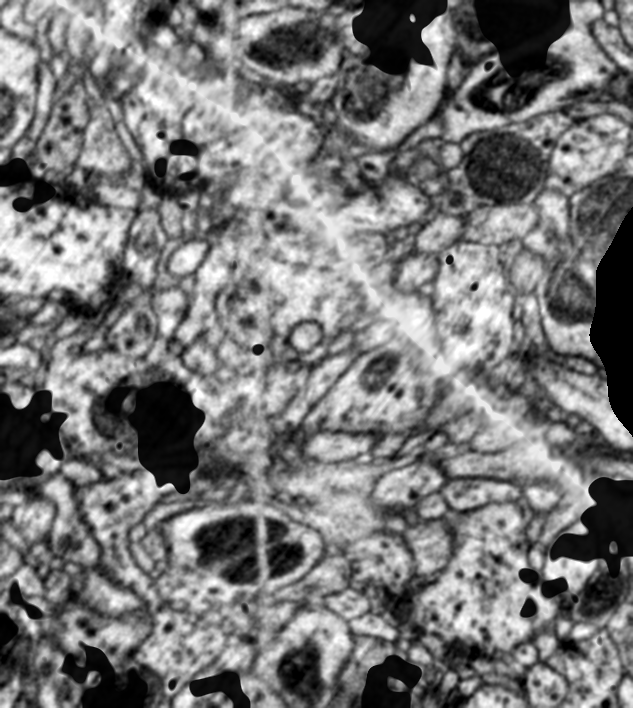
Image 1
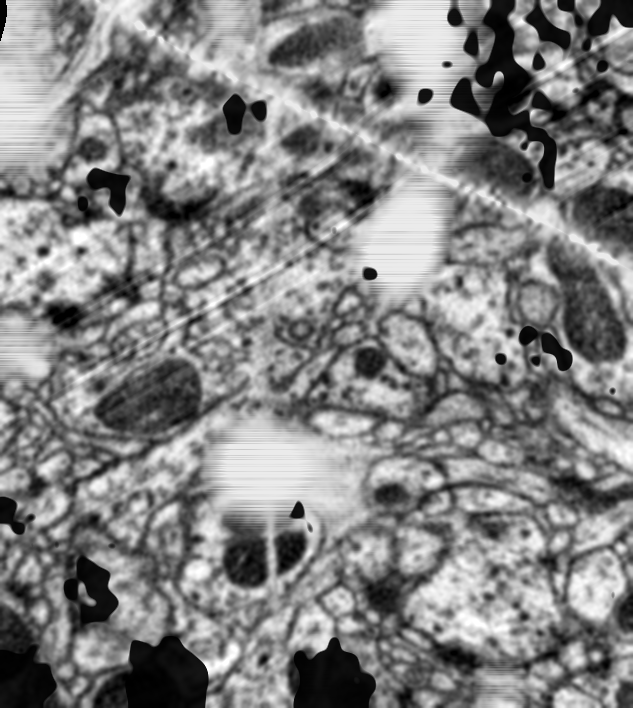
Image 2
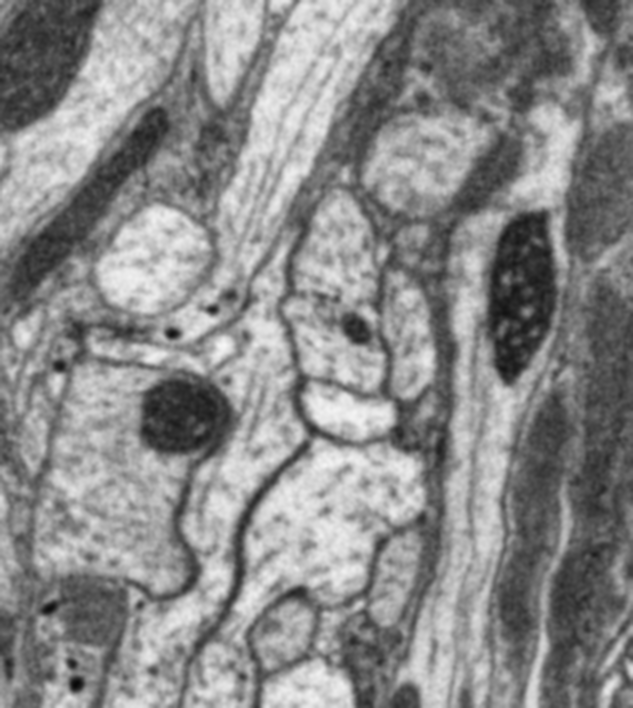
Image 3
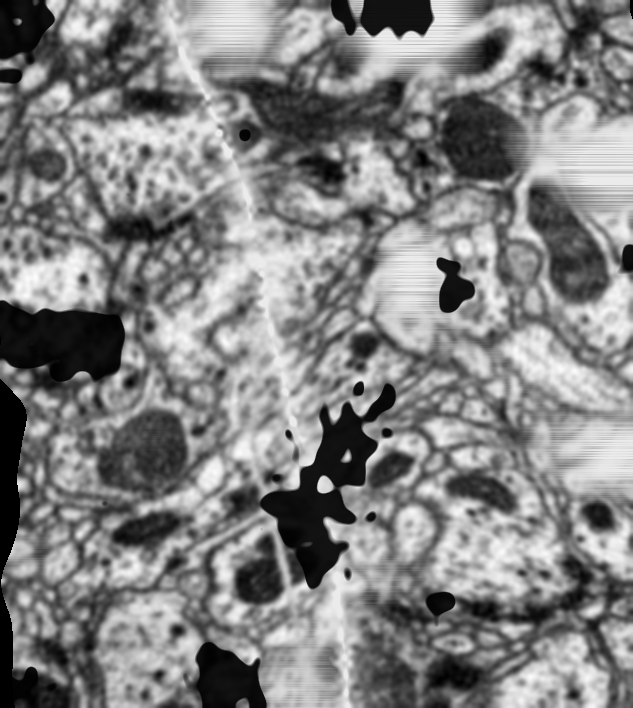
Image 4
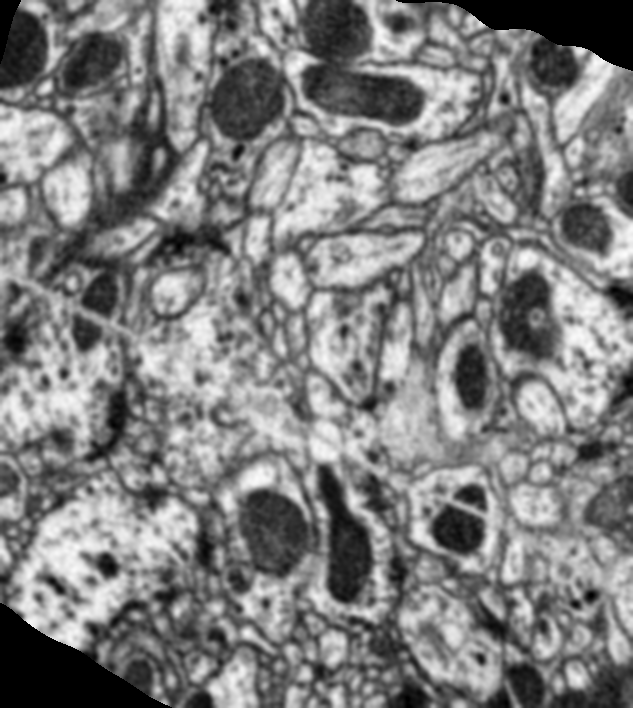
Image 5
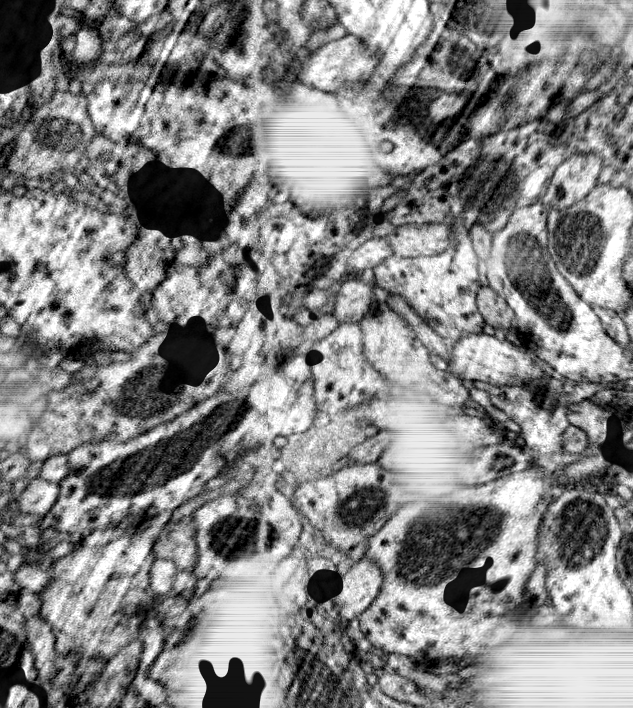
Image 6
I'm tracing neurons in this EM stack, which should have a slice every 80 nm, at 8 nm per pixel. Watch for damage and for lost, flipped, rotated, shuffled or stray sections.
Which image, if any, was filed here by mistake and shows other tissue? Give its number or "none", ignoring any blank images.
3

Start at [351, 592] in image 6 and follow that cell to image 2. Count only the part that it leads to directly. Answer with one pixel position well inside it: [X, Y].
[420, 547]

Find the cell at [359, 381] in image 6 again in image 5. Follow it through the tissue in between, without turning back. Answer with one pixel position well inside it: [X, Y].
[346, 335]

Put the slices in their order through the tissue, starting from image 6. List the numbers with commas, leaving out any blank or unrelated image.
6, 5, 4, 2, 1

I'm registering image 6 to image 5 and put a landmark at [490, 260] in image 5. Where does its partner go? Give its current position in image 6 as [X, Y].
[492, 463]

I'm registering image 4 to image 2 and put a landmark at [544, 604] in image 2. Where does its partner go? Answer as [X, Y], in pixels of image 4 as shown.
[564, 552]

